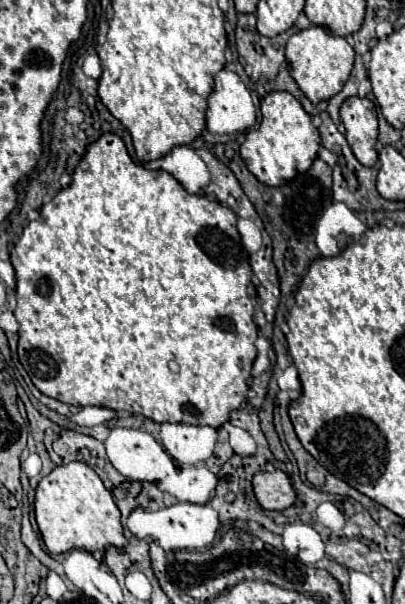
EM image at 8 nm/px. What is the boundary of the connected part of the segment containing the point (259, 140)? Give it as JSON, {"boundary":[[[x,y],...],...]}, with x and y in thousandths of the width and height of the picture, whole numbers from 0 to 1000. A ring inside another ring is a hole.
{"boundary":[[[704,151],[659,154],[644,167],[644,204],[635,214],[605,224],[595,240],[595,263],[610,280],[664,310],[694,310],[728,290],[753,286],[783,260],[793,243],[788,217],[768,204],[768,190],[743,177],[743,171]]]}

